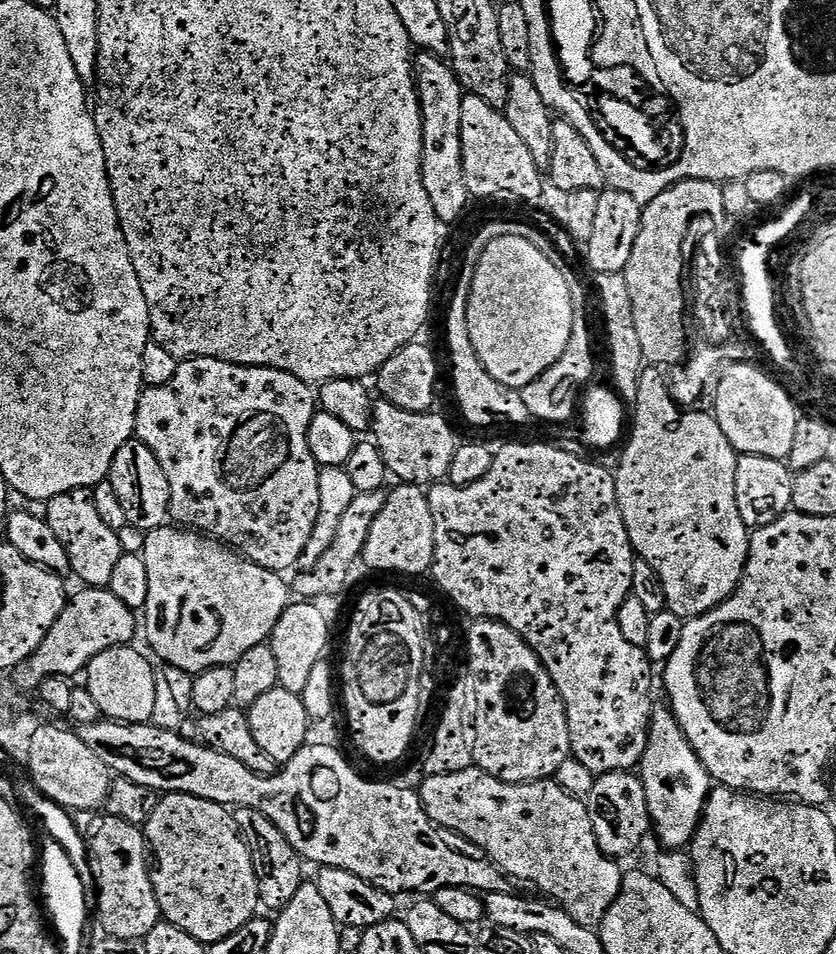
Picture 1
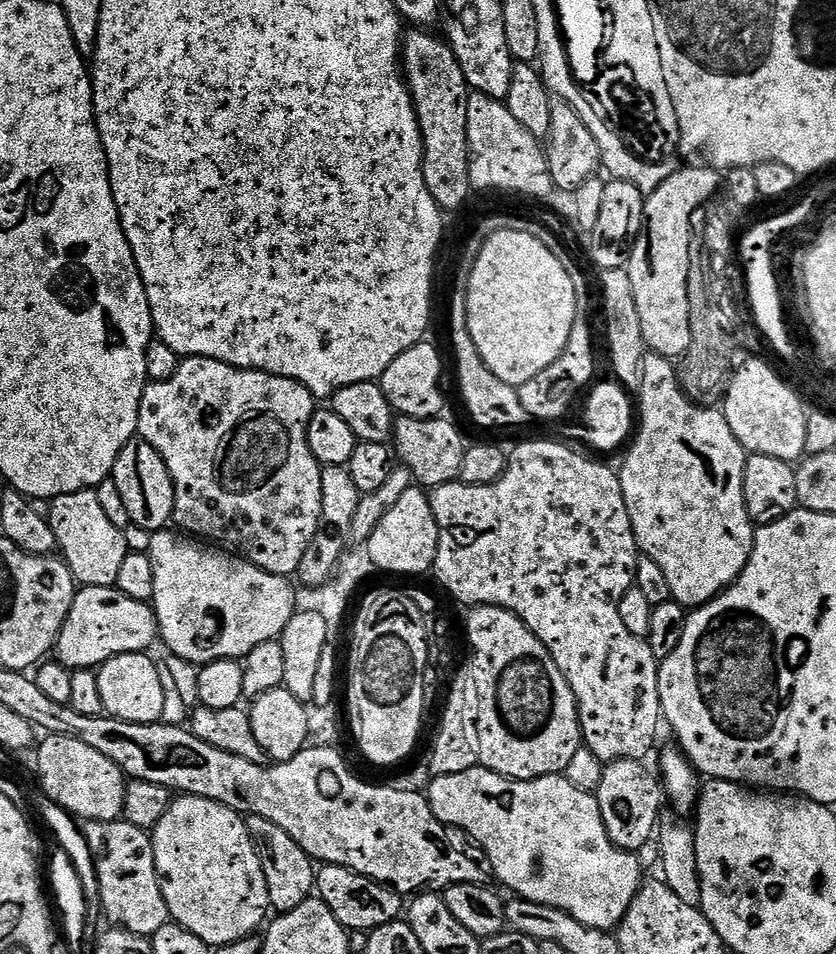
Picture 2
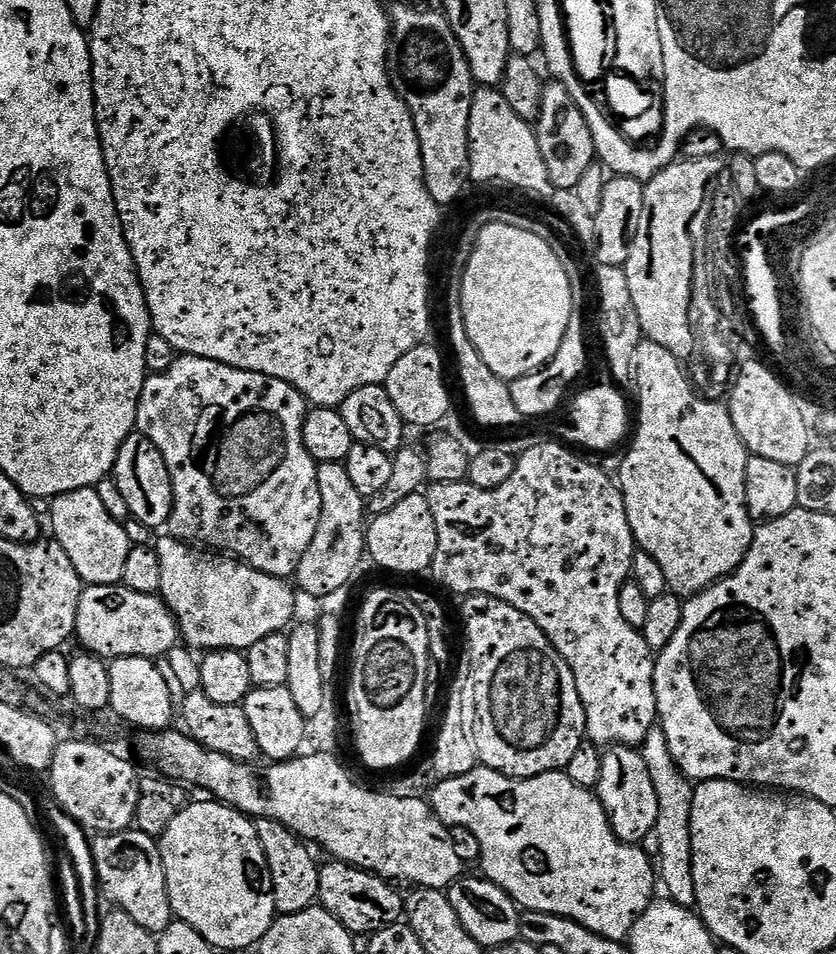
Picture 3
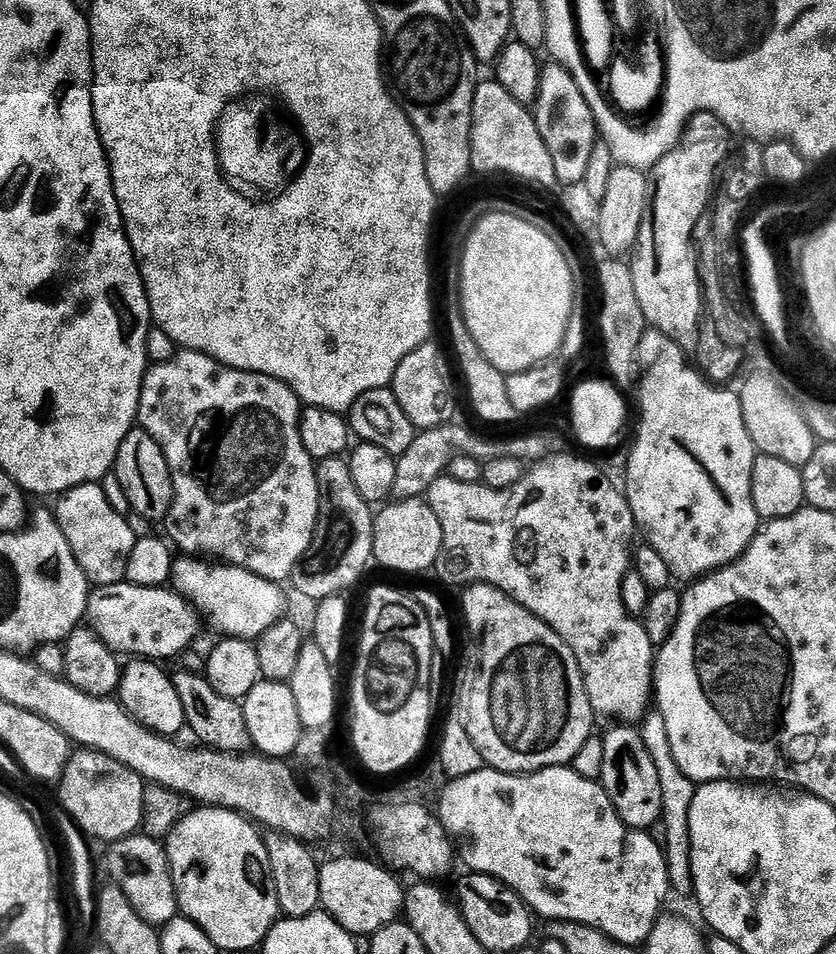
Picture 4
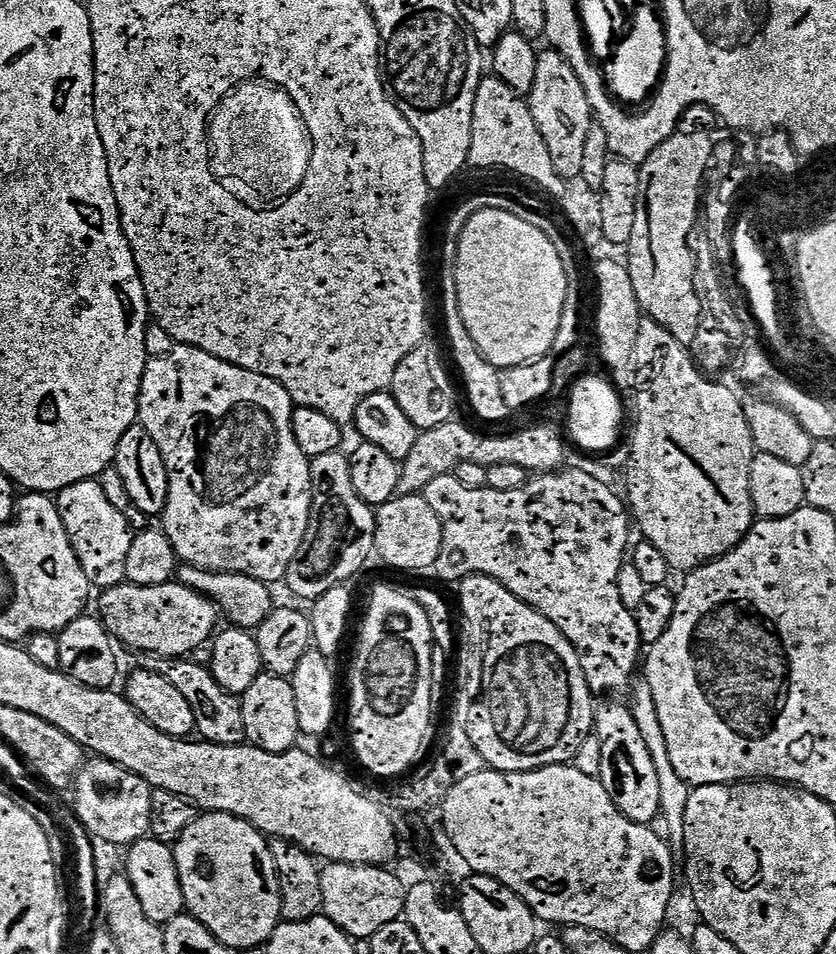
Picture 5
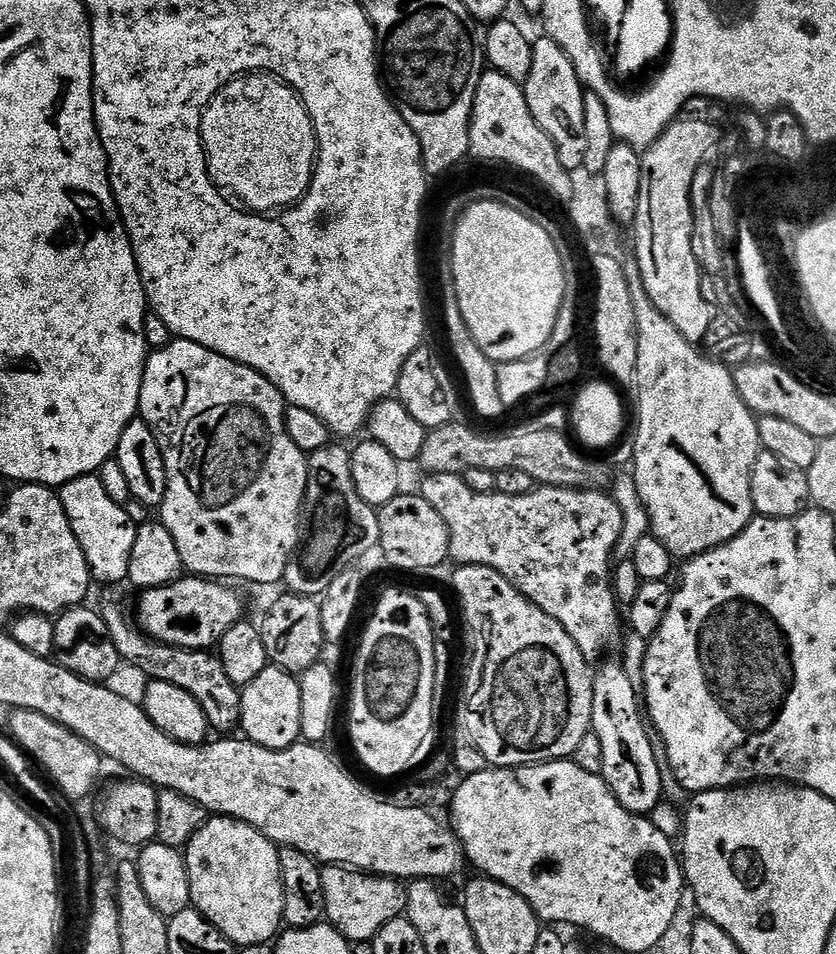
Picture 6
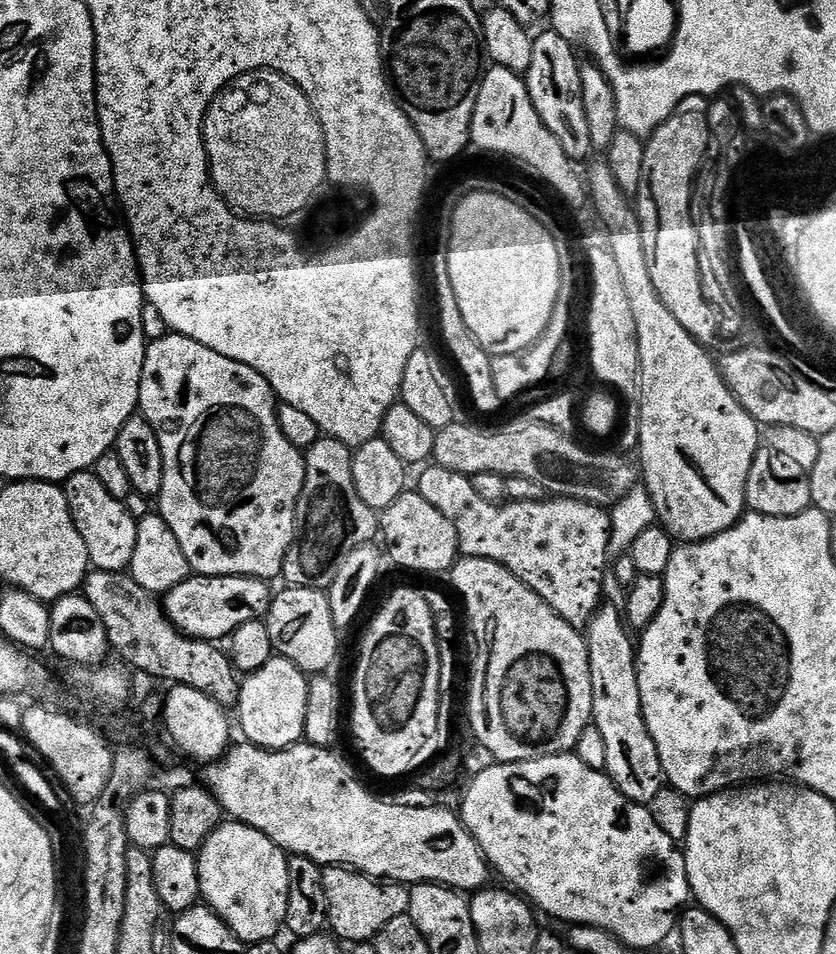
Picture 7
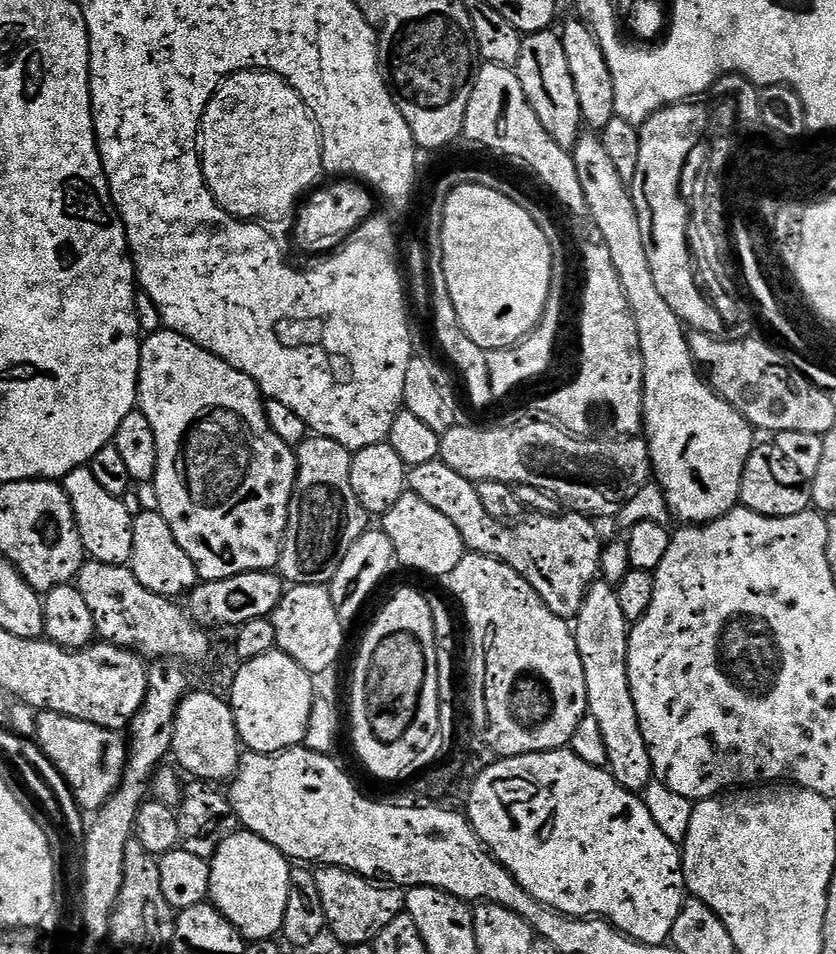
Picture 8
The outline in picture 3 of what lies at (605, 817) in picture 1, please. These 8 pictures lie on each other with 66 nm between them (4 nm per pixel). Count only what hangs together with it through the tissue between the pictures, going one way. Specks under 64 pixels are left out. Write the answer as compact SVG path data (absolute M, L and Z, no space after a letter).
M627 744L609 747L603 753L602 778L598 795L608 815L614 834L622 842L639 845L646 834L656 830L658 822L658 792L646 768L641 749Z

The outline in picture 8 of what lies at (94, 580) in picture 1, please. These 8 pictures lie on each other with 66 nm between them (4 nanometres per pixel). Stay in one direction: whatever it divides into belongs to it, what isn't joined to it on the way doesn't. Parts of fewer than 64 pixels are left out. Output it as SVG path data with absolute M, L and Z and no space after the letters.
M91 467L75 468L70 475L63 477L62 483L76 515L85 553L103 564L127 565L134 550L134 512L124 505L121 497L110 494L110 490L106 490L98 478L94 478Z

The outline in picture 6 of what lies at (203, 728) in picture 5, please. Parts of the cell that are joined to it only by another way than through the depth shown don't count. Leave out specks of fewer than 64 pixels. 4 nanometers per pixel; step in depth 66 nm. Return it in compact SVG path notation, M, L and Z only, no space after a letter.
M108 586L103 589L104 592L100 596L100 604L98 603L98 611L101 618L106 622L110 638L114 642L114 646L118 650L121 661L125 665L128 664L132 668L141 668L145 672L148 680L161 680L162 682L170 682L174 686L178 686L182 690L186 690L186 694L190 694L190 698L194 698L194 702L198 702L198 706L202 706L202 714L206 714L208 719L208 727L213 733L228 734L231 728L239 729L240 722L240 698L241 689L230 682L230 678L226 678L226 670L222 670L222 662L219 655L212 650L201 650L198 648L172 648L168 644L162 644L158 640L153 640L151 636L145 636L139 627L131 619L130 621L124 617L124 596L120 593L121 589L116 586Z

